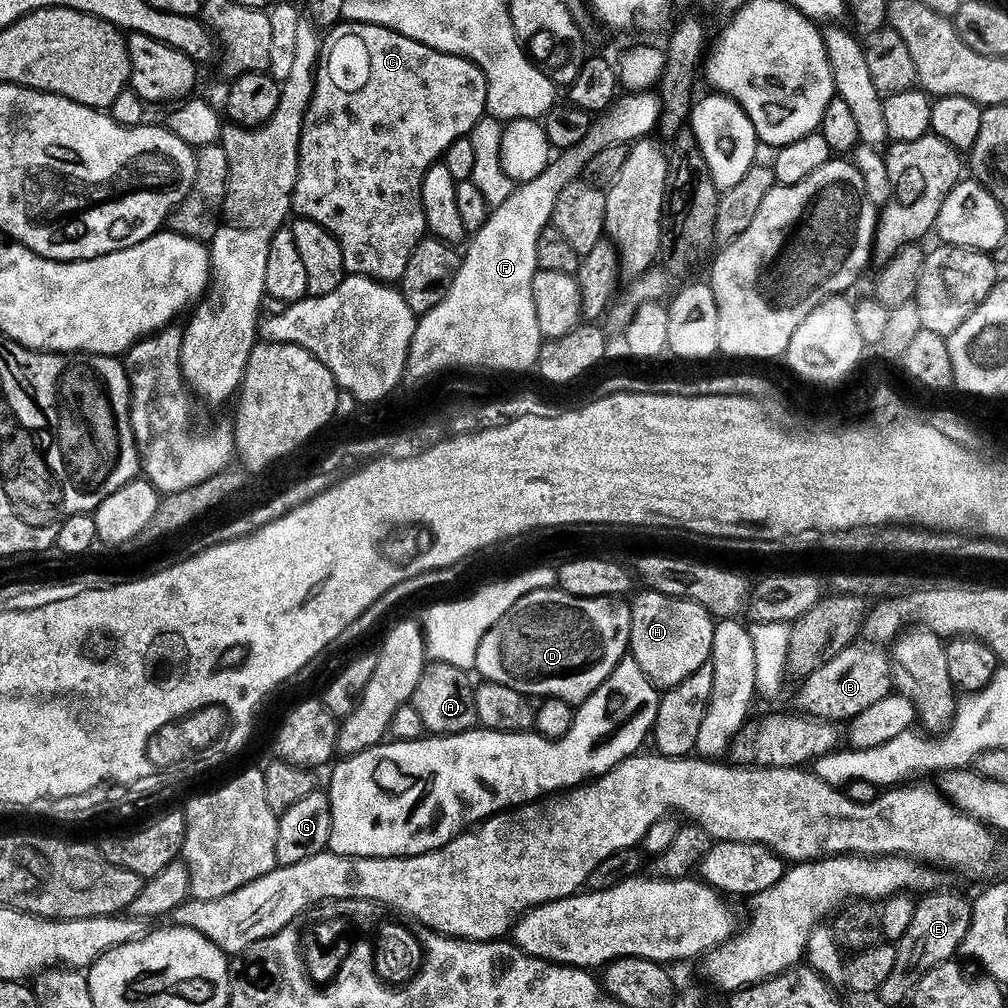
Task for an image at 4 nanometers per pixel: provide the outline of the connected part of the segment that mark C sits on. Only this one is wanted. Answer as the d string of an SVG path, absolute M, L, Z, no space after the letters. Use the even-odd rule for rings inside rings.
M341 22L331 29L322 40L322 59L316 76L316 93L310 110L304 119L304 129L300 139L300 169L296 179L296 189L292 195L292 212L297 217L318 222L342 246L345 273L353 276L366 276L382 284L395 285L406 274L414 250L426 239L428 223L422 202L422 186L426 174L444 159L444 155L454 146L456 140L468 138L478 122L488 112L488 79L484 68L477 61L463 54L451 56L434 50L414 38L406 38L389 28L377 24L349 24Z

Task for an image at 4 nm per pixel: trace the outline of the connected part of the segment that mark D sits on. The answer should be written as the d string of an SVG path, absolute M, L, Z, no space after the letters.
M540 588L537 592L531 592L517 602L513 608L506 614L506 618L499 620L490 630L490 634L486 634L486 638L482 640L482 646L478 648L478 658L476 659L475 671L480 672L480 680L497 684L498 686L506 686L510 690L518 690L518 694L529 698L543 698L544 700L564 700L573 706L579 706L585 700L594 695L594 693L602 687L614 674L614 670L629 655L630 645L632 642L632 609L624 606L619 608L615 599L607 600L606 598L578 598L571 596L569 592L557 590L556 588Z

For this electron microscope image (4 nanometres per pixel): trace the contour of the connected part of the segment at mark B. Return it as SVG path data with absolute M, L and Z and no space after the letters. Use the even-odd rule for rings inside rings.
M857 642L803 681L800 688L801 713L820 720L851 722L858 714L866 714L870 706L882 702L882 698L893 695L894 665L893 657L875 642Z

